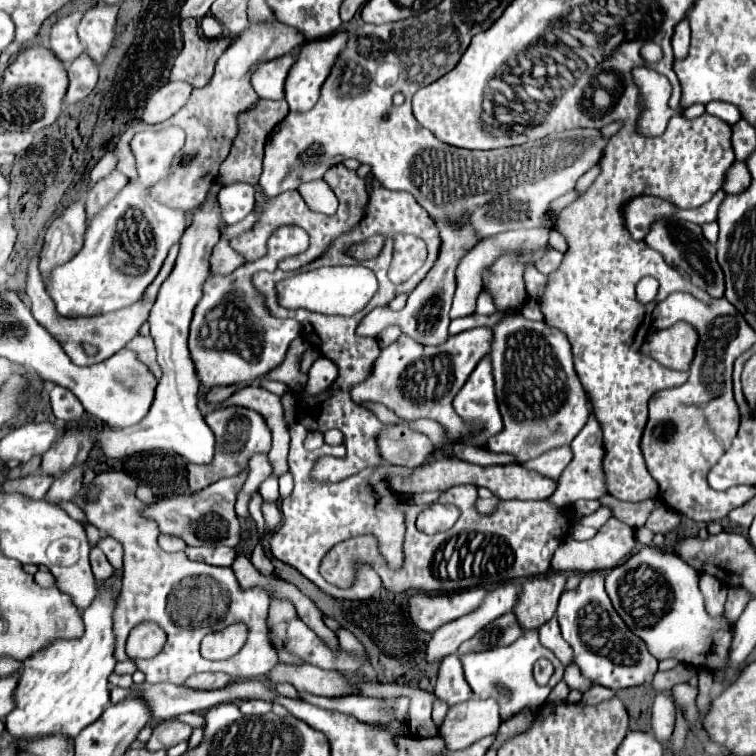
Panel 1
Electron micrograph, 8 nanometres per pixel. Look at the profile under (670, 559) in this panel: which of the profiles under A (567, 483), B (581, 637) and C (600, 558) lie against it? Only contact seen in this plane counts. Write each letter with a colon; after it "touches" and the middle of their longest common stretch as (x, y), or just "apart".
A: apart
B: touches (624, 620)
C: touches (624, 560)

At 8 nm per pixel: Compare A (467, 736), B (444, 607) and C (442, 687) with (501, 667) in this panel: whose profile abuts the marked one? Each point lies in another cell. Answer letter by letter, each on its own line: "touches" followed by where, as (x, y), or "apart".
A: touches (496, 701)
B: apart
C: touches (464, 676)

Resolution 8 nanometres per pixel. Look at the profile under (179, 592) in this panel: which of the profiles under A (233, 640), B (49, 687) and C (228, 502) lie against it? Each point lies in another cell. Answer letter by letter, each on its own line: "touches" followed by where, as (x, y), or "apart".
A: touches (219, 631)
B: touches (113, 623)
C: touches (148, 519)

